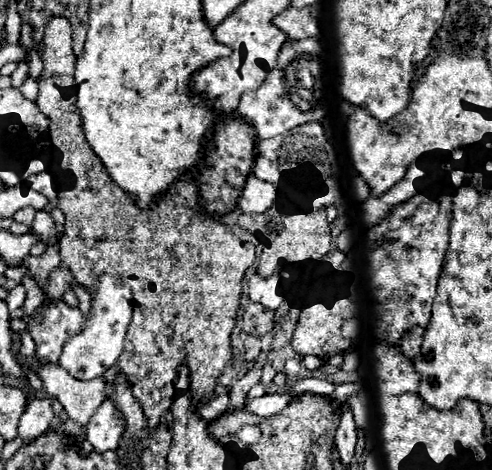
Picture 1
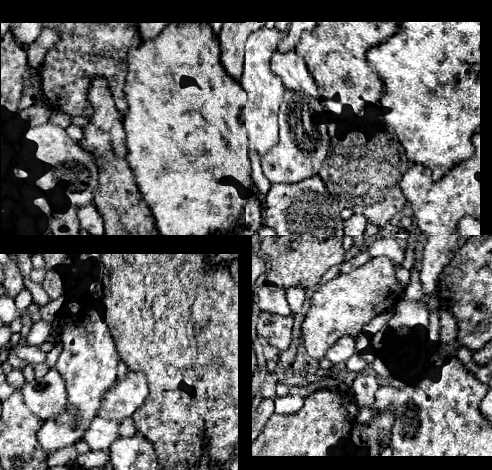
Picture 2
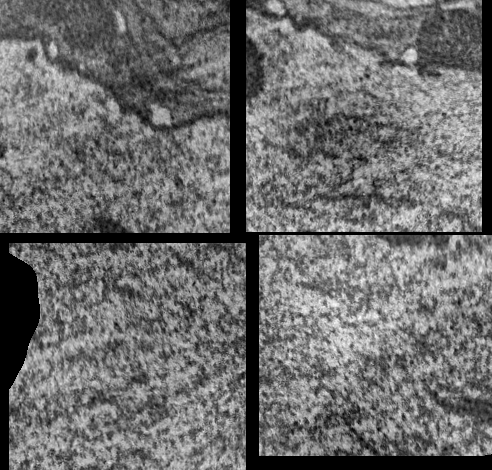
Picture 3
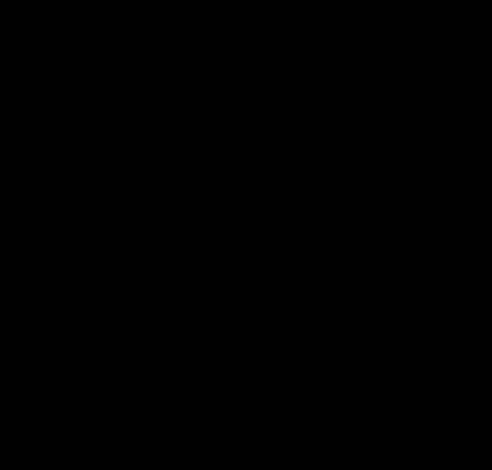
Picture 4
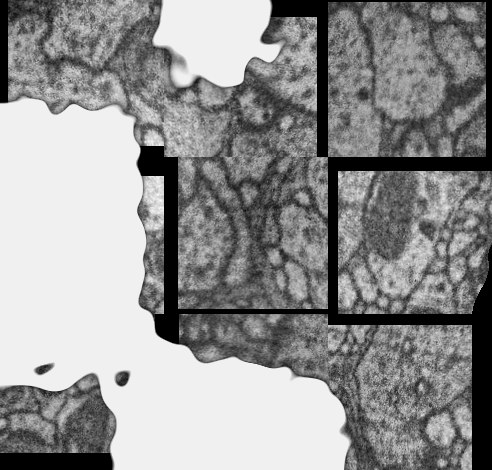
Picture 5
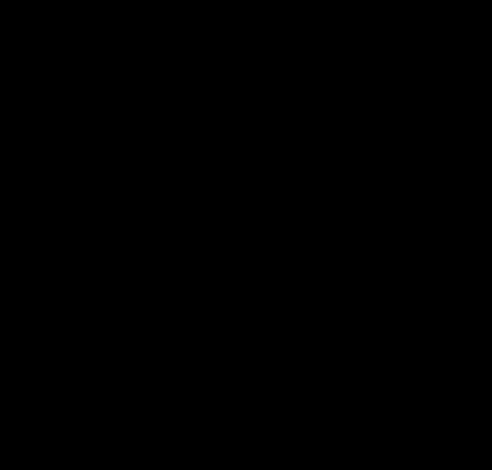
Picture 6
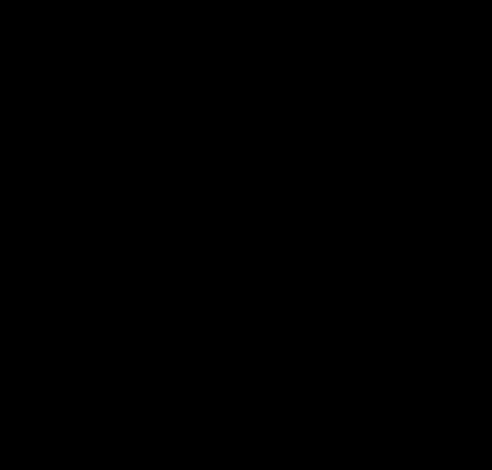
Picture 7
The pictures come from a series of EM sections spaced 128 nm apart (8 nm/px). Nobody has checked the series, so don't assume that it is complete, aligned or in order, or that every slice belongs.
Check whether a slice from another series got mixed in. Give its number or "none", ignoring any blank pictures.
3

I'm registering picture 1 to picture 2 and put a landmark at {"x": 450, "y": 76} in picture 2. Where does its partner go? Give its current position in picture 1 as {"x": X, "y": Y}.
{"x": 379, "y": 24}

